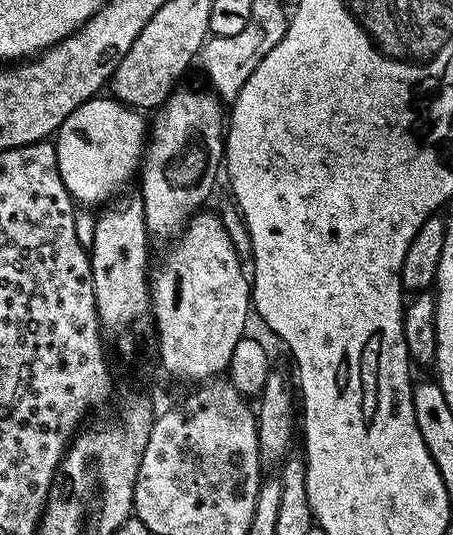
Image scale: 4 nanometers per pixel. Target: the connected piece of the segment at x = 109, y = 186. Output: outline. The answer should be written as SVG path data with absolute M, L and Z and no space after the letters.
M115 97L104 98L88 99L78 105L54 136L58 173L62 173L62 181L73 200L84 203L80 205L107 204L135 171L137 174L146 150L145 116Z

